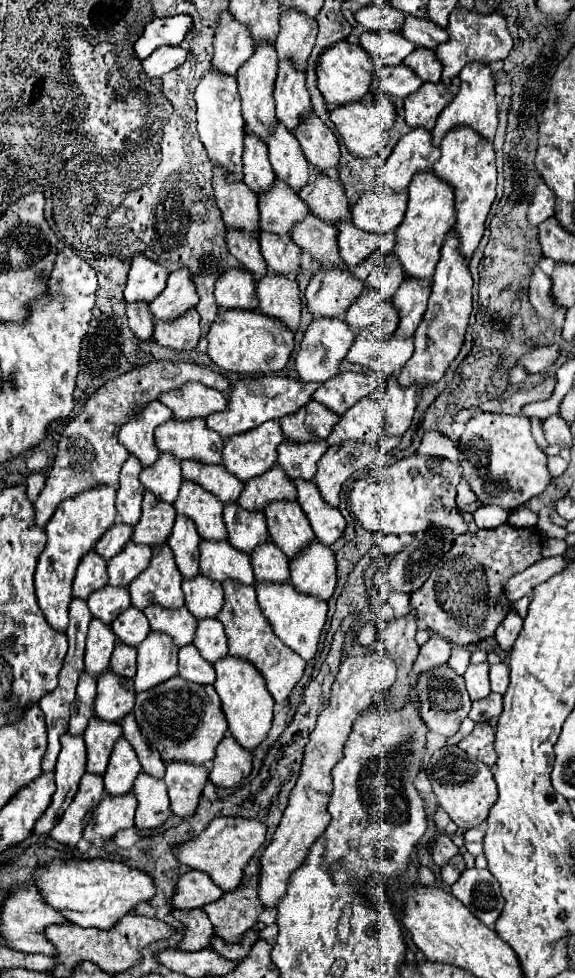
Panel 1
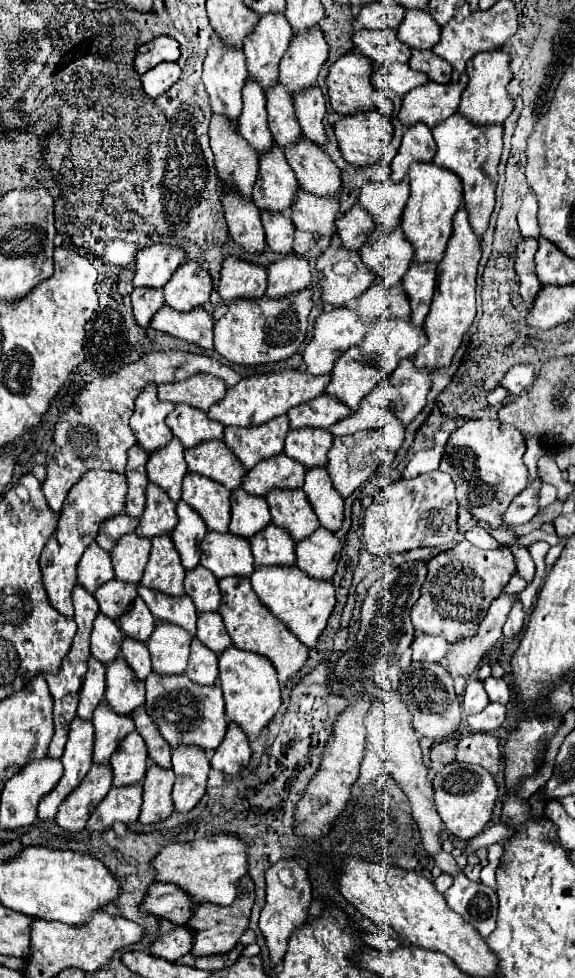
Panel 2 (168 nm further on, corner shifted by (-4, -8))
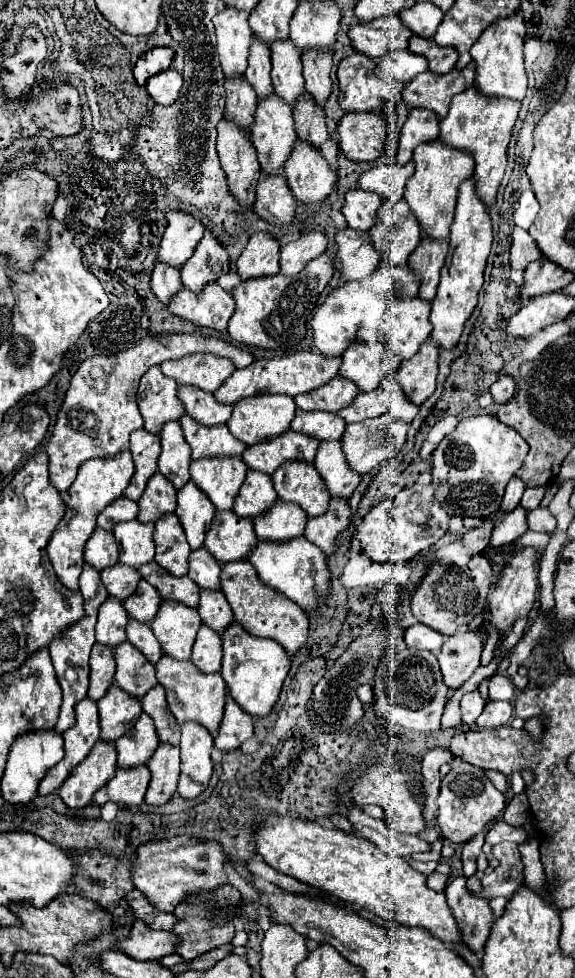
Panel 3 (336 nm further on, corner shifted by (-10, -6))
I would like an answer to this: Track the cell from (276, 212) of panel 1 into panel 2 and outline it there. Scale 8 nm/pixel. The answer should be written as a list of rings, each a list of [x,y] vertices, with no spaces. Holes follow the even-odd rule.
[[[272,143],[272,149],[260,157],[260,169],[256,177],[256,185],[252,191],[252,199],[258,209],[268,211],[284,211],[292,207],[296,197],[296,177],[292,167],[286,163],[284,151]]]

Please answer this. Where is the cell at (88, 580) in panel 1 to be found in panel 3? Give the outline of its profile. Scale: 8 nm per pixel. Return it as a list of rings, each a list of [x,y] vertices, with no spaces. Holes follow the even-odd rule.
[[[96,529],[84,547],[84,559],[96,571],[114,567],[118,563],[118,545],[114,541],[114,535],[108,531]]]

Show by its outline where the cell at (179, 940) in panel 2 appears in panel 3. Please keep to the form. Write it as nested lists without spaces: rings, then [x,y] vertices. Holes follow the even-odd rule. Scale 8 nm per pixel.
[[[136,919],[130,937],[122,941],[118,949],[134,959],[150,961],[150,959],[162,959],[170,953],[176,953],[178,945],[180,943],[172,935],[172,931],[152,929],[148,923],[142,923],[142,919]]]

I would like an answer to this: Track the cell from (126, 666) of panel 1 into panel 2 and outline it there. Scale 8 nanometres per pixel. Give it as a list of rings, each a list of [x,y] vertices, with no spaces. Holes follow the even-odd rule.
[[[130,637],[124,639],[122,643],[122,657],[128,661],[128,665],[134,669],[138,679],[146,679],[148,673],[152,671],[152,661],[150,653],[144,641],[130,641]]]

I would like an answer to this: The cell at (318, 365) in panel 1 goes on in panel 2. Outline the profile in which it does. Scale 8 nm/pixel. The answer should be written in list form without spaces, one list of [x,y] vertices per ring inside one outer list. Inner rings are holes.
[[[332,307],[318,315],[314,323],[314,337],[304,349],[304,361],[312,375],[328,375],[334,367],[334,361],[344,353],[344,349],[358,345],[366,335],[366,323],[364,319],[352,309],[352,307]]]

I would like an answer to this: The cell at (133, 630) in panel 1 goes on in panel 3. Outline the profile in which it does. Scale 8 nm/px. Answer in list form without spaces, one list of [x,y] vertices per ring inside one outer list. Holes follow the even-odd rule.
[[[144,579],[138,585],[138,591],[134,591],[132,599],[126,599],[124,603],[128,617],[140,623],[152,623],[152,619],[158,613],[158,607],[160,607],[158,591],[154,591],[154,587],[150,587],[150,583],[146,583]]]

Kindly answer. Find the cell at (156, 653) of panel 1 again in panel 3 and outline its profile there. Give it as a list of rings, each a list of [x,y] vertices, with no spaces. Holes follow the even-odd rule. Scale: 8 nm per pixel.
[[[160,603],[158,615],[150,623],[164,655],[186,661],[192,655],[192,645],[202,621],[198,611],[178,607],[178,603]]]

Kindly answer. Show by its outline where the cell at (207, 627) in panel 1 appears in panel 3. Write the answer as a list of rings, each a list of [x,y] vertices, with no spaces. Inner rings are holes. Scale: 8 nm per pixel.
[[[202,591],[200,593],[200,605],[198,613],[204,625],[214,629],[216,633],[222,633],[234,623],[234,615],[230,611],[230,605],[226,603],[226,597],[222,591]]]

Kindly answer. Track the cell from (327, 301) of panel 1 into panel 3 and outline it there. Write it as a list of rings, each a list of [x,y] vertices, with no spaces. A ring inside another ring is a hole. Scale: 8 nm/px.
[[[338,231],[336,233],[336,259],[340,261],[342,281],[360,281],[372,275],[380,265],[380,255],[374,251],[368,233]]]

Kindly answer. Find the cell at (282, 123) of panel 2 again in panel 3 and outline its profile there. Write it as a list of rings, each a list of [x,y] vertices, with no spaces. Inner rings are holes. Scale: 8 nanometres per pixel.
[[[286,41],[286,43],[274,43],[270,47],[272,51],[272,85],[274,93],[286,101],[290,107],[296,105],[298,97],[302,97],[304,91],[304,79],[302,79],[302,61],[298,55],[298,49]]]

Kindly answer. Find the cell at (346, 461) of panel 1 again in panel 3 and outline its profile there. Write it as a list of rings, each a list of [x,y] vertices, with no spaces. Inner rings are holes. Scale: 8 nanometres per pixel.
[[[388,413],[374,417],[374,419],[360,421],[360,423],[346,425],[346,431],[342,437],[342,451],[346,455],[350,469],[356,471],[358,475],[366,475],[372,469],[376,469],[380,463],[384,463],[386,459],[396,457],[398,451],[402,449],[402,445],[406,443],[406,431],[408,431],[408,425],[394,421]]]

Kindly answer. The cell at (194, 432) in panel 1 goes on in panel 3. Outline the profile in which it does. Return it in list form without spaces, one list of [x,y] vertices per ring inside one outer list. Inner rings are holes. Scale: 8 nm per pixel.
[[[178,387],[178,399],[186,413],[200,425],[224,425],[232,415],[232,407],[222,407],[212,393],[198,391],[198,387]]]

